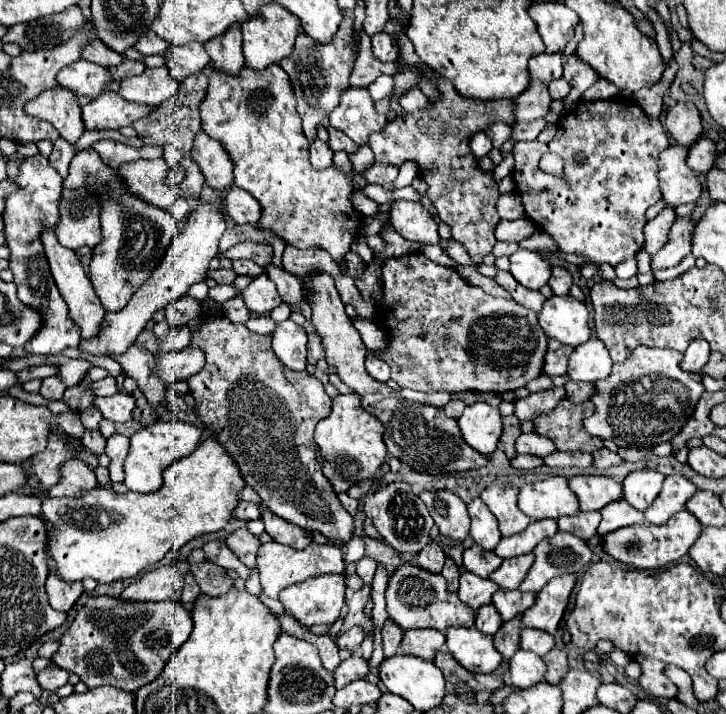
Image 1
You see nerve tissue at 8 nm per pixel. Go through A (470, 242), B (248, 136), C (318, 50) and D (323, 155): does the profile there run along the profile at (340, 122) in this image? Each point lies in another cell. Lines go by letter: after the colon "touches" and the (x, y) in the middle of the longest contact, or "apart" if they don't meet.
A: touches (376, 131)
B: apart
C: touches (337, 104)
D: apart

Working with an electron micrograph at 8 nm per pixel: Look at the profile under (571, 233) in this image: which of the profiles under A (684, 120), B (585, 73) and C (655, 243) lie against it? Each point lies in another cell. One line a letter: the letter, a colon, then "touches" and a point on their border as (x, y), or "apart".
A: touches (665, 130)
B: touches (571, 109)
C: touches (643, 233)

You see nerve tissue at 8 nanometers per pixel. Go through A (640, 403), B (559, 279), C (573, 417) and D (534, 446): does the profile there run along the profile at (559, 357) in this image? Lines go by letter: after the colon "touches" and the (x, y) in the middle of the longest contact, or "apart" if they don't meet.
A: apart
B: apart
C: apart
D: apart

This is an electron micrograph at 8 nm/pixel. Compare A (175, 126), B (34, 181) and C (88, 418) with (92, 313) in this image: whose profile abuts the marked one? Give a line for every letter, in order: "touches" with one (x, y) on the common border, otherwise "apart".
A: apart
B: touches (56, 283)
C: apart

